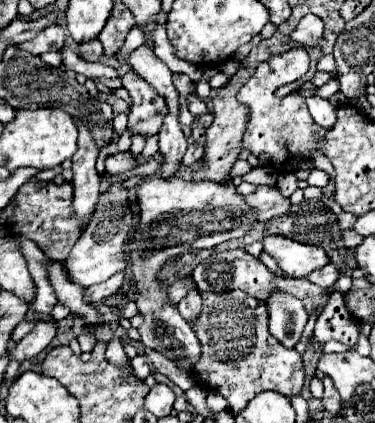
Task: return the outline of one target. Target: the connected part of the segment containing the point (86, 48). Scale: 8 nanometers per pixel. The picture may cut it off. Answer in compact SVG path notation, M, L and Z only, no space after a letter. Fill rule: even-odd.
M94 38L94 40L86 40L86 42L80 42L78 48L80 48L80 56L82 56L84 60L92 60L92 62L100 62L100 56L104 54L102 44L100 44L98 38Z

